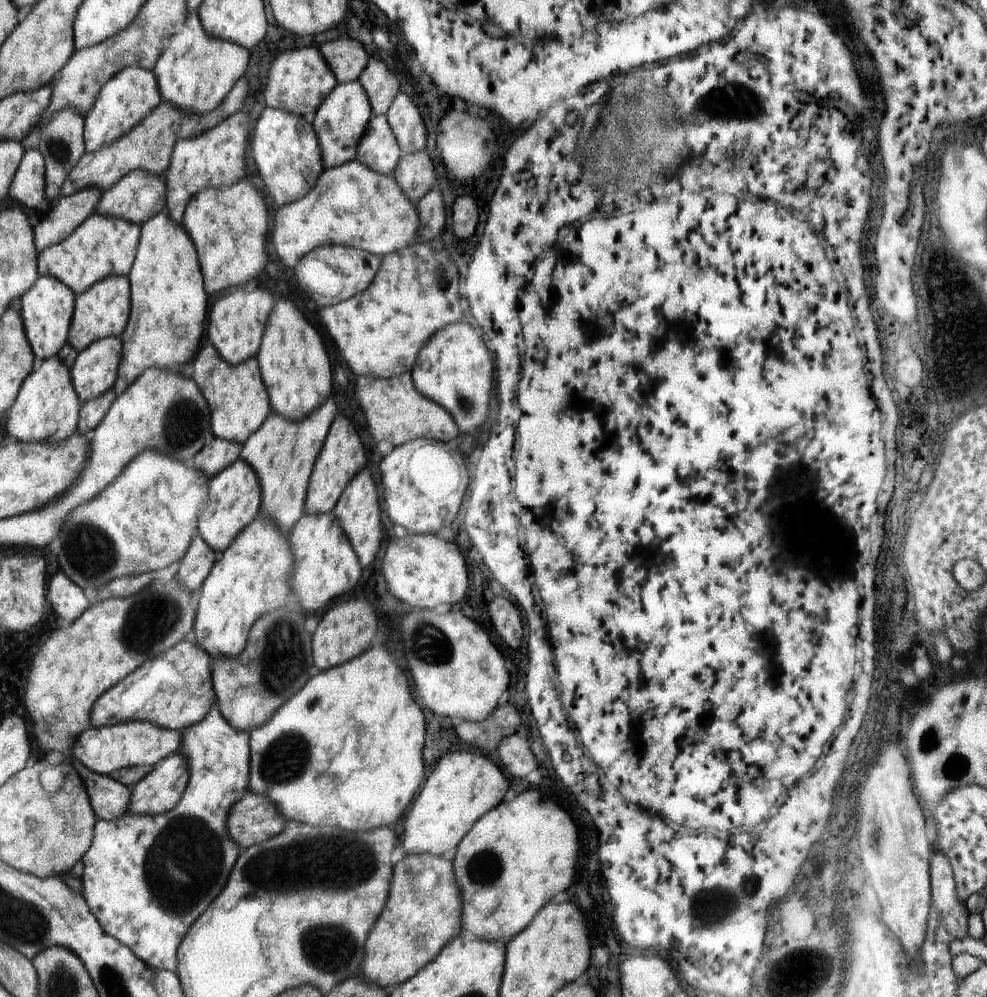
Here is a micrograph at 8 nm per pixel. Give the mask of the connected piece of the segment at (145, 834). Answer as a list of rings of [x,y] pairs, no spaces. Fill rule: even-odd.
[[[212,707],[198,724],[181,731],[179,751],[187,756],[189,777],[178,804],[170,812],[155,817],[126,812],[114,820],[100,819],[92,848],[84,857],[81,876],[81,894],[104,930],[131,947],[153,970],[173,973],[178,968],[178,946],[196,919],[222,892],[240,853],[229,837],[227,816],[232,805],[248,792],[249,733],[232,728],[218,708]]]

